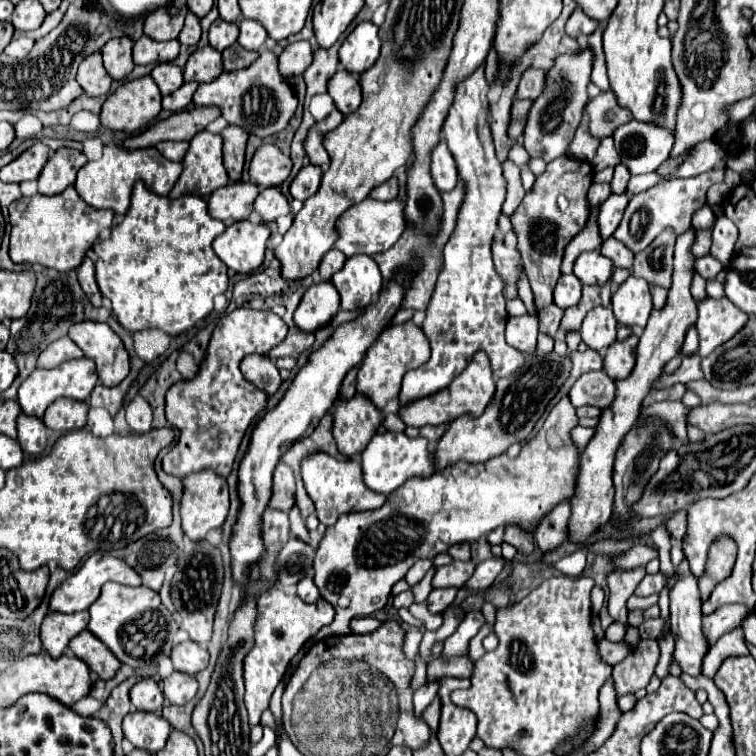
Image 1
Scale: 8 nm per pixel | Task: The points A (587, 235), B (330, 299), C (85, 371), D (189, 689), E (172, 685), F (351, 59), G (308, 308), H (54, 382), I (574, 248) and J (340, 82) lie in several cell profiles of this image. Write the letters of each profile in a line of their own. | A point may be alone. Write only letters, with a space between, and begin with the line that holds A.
A I
B G
C H
D E
F
J

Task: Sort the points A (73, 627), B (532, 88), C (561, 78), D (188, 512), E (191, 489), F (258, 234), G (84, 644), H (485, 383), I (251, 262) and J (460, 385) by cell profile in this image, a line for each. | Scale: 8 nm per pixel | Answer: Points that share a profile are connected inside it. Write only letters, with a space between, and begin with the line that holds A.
A
B
C
D E
F I
G
H J

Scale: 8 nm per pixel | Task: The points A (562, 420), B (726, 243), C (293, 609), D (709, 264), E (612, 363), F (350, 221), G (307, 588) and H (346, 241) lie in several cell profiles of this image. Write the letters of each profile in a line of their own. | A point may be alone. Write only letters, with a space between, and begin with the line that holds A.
A
B
C
D
E
F H
G

